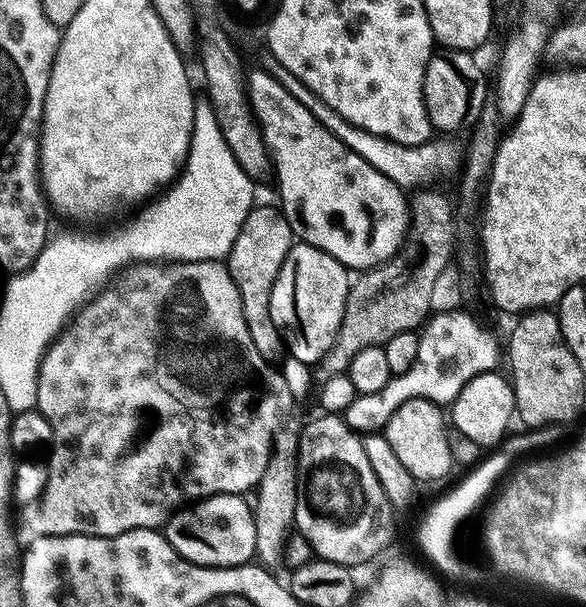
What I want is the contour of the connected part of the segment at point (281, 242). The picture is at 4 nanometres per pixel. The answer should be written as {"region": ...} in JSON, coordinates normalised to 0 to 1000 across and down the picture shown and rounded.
{"region":[[[432,336],[428,348],[420,354],[420,367],[413,367],[413,381],[406,381],[399,407],[392,407],[386,435],[399,460],[399,473],[406,473],[406,486],[413,486],[413,519],[420,519],[420,539],[427,539],[427,558],[433,558],[433,572],[440,572],[440,585],[447,585],[447,591],[471,598],[476,596],[478,586],[486,586],[488,577],[474,539],[468,539],[468,526],[461,526],[461,479],[468,479],[468,460],[474,460],[474,446],[481,446],[481,433],[502,402],[502,392],[495,367],[488,367],[476,343],[469,336],[444,336]]]}

